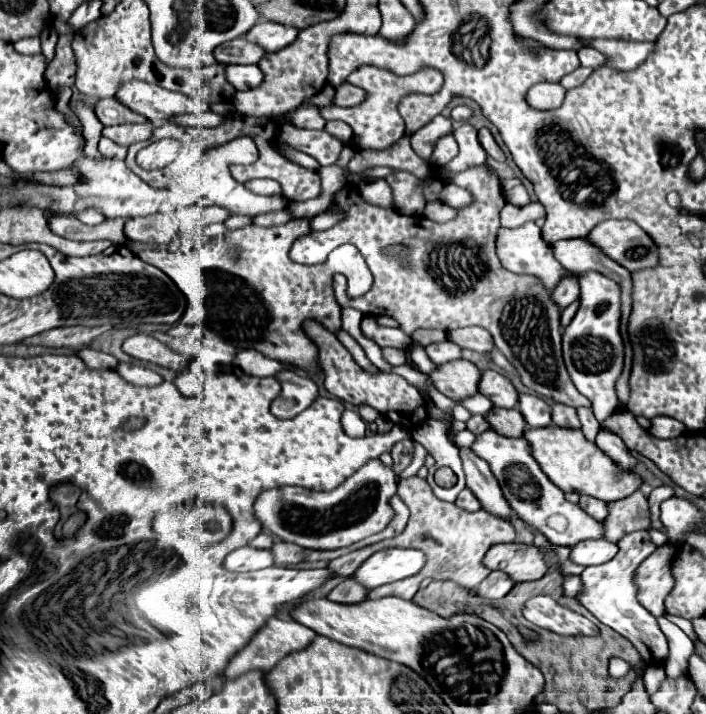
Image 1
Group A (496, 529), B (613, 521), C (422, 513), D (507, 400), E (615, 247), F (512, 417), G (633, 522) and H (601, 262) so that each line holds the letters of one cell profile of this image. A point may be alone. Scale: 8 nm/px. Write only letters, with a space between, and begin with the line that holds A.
A C
B G
D
E
F
H

